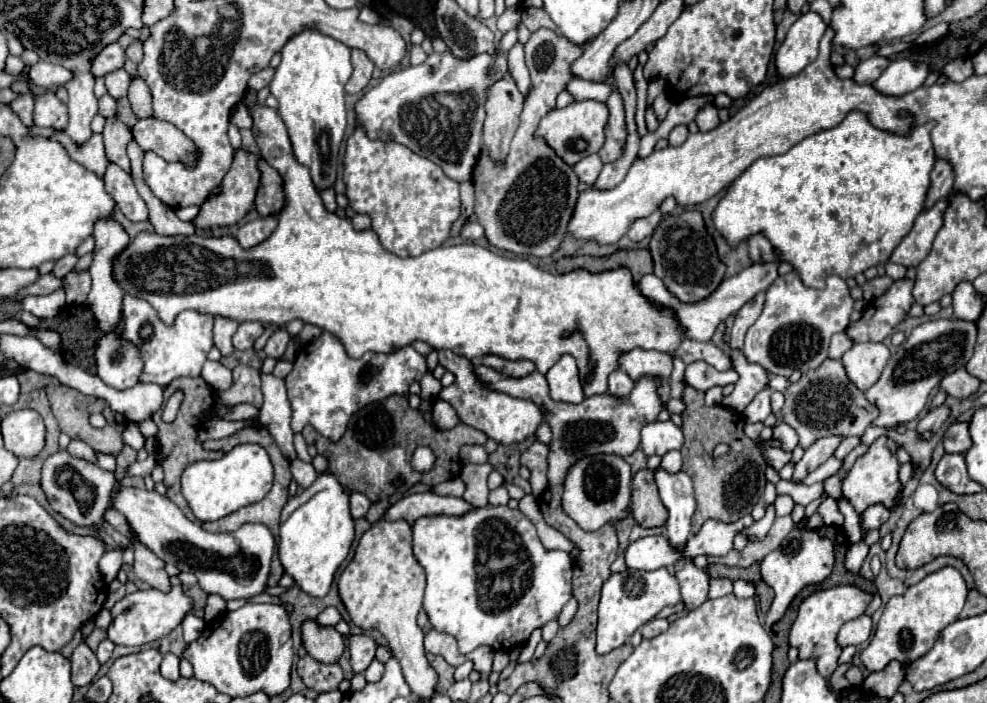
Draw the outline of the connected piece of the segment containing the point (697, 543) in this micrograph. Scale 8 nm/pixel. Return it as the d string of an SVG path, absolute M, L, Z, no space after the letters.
M745 516L733 524L707 520L701 530L693 536L689 536L683 552L687 558L695 558L697 554L705 556L725 556L733 548L733 536L737 530L751 526L755 520L753 516Z

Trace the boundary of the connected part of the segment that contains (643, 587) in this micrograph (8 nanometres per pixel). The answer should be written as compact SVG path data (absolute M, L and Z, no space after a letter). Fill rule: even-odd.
M667 568L639 572L625 570L611 574L601 590L599 624L597 624L597 654L607 654L627 642L627 638L645 622L655 618L665 606L675 606L681 600L679 582Z

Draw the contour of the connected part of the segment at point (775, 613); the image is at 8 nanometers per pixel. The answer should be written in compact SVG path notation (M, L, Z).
M797 528L791 530L787 534L787 538L783 540L783 544L761 560L761 576L763 576L765 584L771 586L775 592L773 604L765 616L765 624L771 626L777 620L781 620L787 606L791 604L791 600L797 596L797 592L801 588L805 588L807 584L823 582L831 574L833 562L835 562L833 544L829 538L819 536L815 530L797 530Z

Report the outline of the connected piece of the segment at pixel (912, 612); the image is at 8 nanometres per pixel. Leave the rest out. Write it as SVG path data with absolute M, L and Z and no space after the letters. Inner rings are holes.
M947 566L937 572L931 572L921 582L907 588L903 596L893 596L883 610L883 616L877 624L877 630L869 642L869 646L861 652L861 660L867 670L883 670L891 660L899 660L901 664L911 664L913 660L927 654L943 628L959 618L963 604L967 600L967 586L957 568Z

